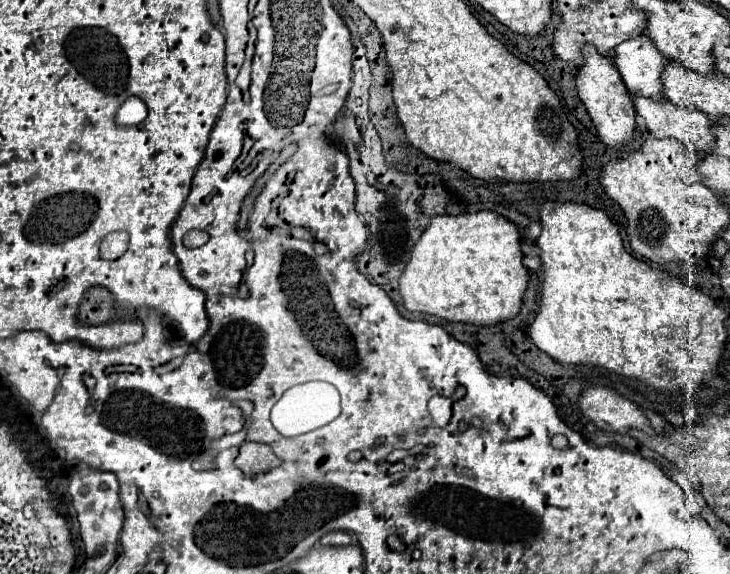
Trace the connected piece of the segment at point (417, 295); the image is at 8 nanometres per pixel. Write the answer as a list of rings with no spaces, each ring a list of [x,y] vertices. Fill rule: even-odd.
[[[480,209],[460,215],[434,215],[420,239],[414,243],[414,249],[410,249],[410,259],[398,281],[398,291],[408,311],[420,311],[448,321],[496,325],[518,315],[526,285],[528,271],[522,265],[518,227],[494,211]]]

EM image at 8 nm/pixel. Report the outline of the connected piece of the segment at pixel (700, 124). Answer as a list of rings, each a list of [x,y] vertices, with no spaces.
[[[632,95],[632,101],[634,101],[634,107],[636,107],[636,113],[644,119],[644,125],[646,129],[656,137],[656,139],[664,139],[664,137],[674,137],[678,141],[682,141],[686,147],[690,149],[696,149],[698,153],[702,151],[710,151],[712,145],[714,145],[714,135],[710,133],[710,119],[702,113],[702,111],[690,111],[686,107],[678,107],[678,105],[672,105],[668,99],[650,99],[650,97],[638,97],[638,95]]]

